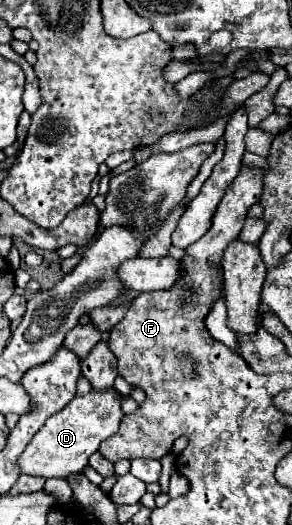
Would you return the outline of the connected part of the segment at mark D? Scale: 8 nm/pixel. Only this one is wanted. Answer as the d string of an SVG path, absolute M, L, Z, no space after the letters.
M115 388L101 392L91 390L85 396L75 396L33 436L33 440L19 458L21 472L43 478L65 478L69 474L81 472L87 466L89 456L97 452L99 444L119 430L123 416L125 414L121 410L121 394Z

